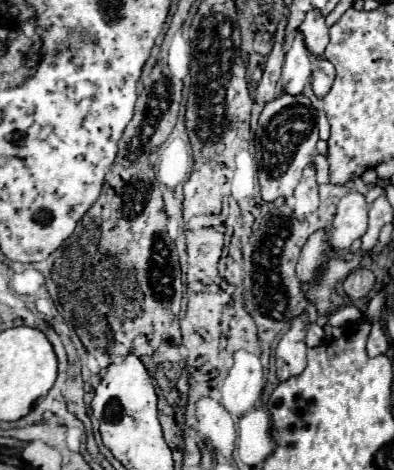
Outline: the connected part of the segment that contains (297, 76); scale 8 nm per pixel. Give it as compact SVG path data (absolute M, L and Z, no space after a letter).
M300 34L294 36L292 46L286 54L286 62L282 68L282 88L286 94L300 94L306 86L306 82L312 76L312 64L310 64L310 52L304 46L304 40Z

